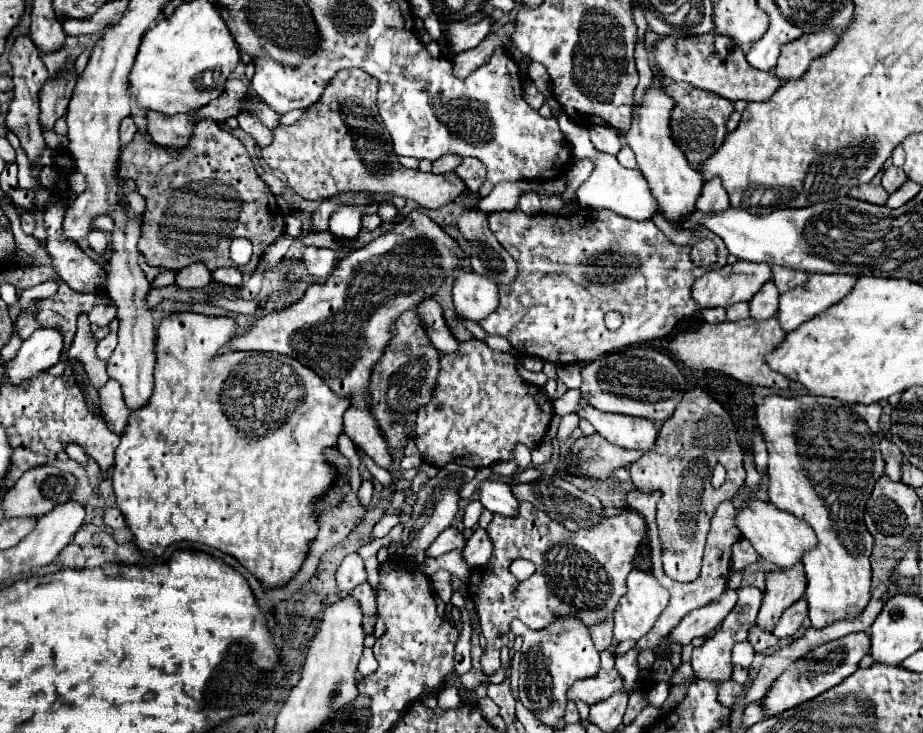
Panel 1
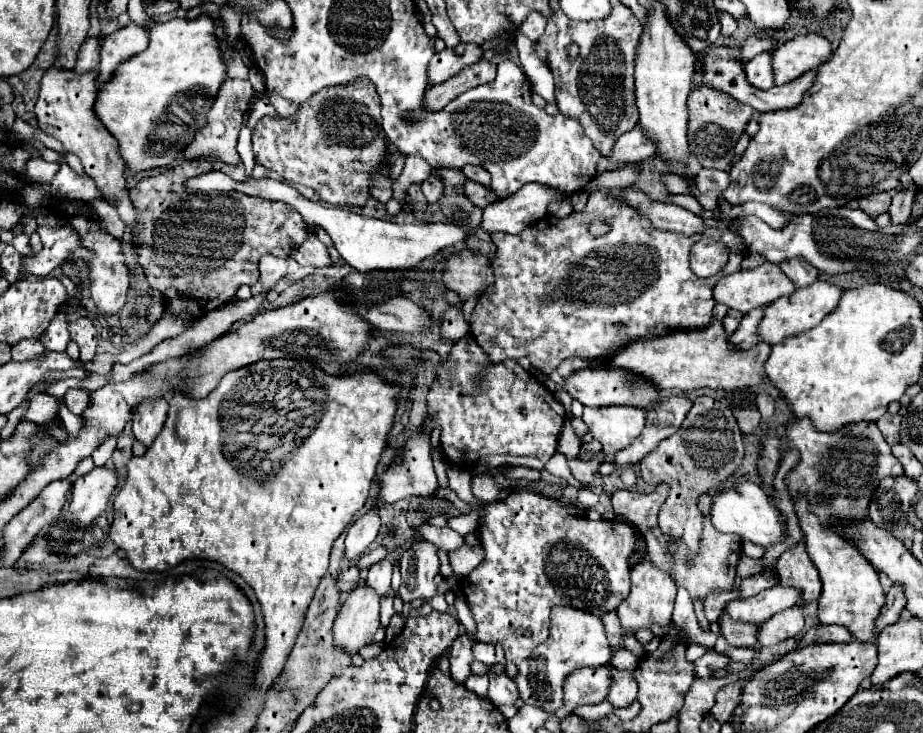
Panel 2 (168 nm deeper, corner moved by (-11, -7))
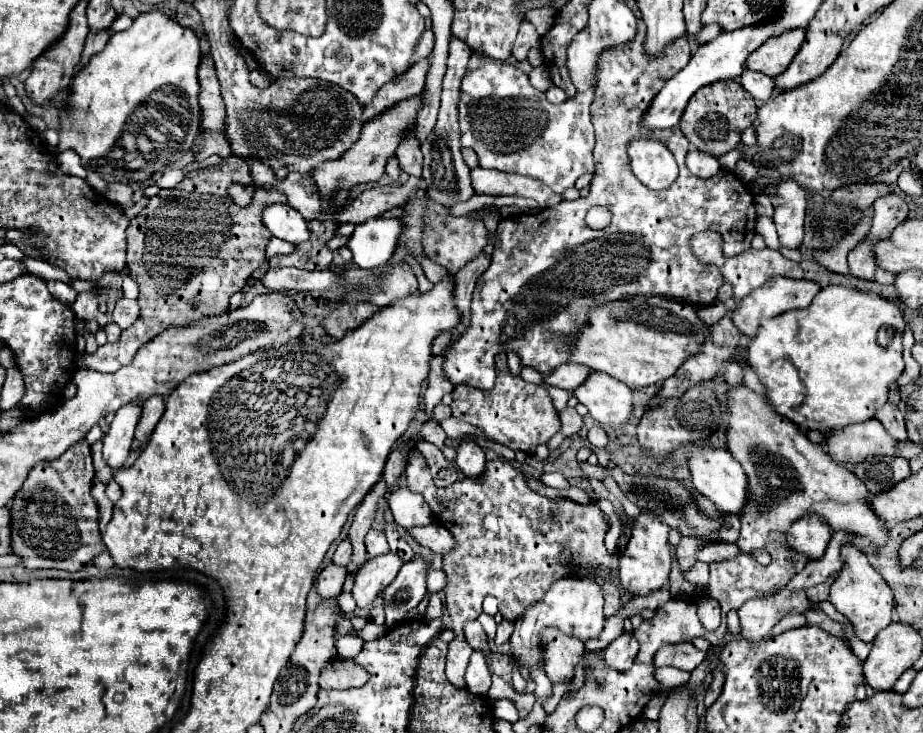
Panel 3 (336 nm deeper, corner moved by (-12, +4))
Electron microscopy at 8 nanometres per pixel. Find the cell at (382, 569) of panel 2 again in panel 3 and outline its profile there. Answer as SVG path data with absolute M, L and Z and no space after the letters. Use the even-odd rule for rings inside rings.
M369 529L369 533L365 535L365 545L367 545L369 557L377 557L377 555L389 551L385 533L383 531L377 531L377 529Z

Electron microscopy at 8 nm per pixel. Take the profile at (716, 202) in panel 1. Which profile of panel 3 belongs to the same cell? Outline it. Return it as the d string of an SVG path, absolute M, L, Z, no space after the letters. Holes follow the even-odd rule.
M691 149L689 151L689 155L685 159L685 165L697 177L713 177L721 169L715 157L711 157L709 153L703 153L699 149Z

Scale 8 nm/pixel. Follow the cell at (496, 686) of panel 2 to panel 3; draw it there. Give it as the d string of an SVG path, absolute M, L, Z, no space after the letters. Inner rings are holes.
M469 621L469 623L465 623L463 631L465 631L465 639L467 639L467 643L469 643L473 649L481 649L481 651L483 651L483 655L485 655L485 659L489 661L487 635L485 635L483 627L479 625L479 621Z

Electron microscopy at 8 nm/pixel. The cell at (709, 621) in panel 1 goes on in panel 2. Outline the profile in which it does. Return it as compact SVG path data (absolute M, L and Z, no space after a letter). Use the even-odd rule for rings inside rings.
M774 586L752 598L728 602L724 606L724 614L728 614L734 622L748 622L748 624L760 626L762 622L768 622L768 618L772 618L772 614L794 606L798 596L800 596L800 592L796 588Z

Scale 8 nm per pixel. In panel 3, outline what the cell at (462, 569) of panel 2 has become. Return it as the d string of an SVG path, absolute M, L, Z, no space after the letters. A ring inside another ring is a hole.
M429 523L429 527L413 527L413 531L407 531L419 545L439 553L439 555L445 555L453 549L453 535L441 527L439 523Z

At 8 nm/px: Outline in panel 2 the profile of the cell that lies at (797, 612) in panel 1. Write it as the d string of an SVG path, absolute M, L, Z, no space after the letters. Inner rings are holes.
M792 606L788 610L782 610L780 614L774 614L768 622L760 624L758 640L762 646L776 646L788 638L798 638L804 628L804 616L802 608Z

